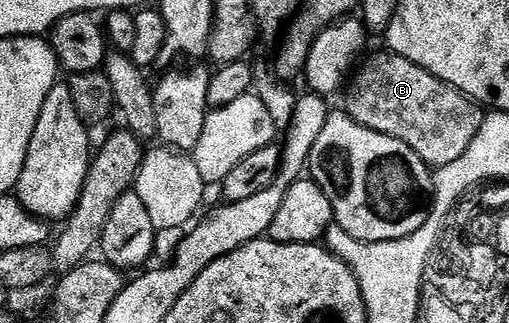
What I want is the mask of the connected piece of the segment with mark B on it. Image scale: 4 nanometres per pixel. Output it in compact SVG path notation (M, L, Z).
M393 53L374 55L358 71L354 80L349 80L348 90L345 92L346 104L344 110L360 125L373 131L384 133L388 137L396 137L404 141L404 145L412 148L431 168L437 169L444 165L452 165L456 157L464 157L464 149L472 145L476 133L480 133L480 125L484 118L484 111L464 93L457 91L452 85L440 81L440 77L433 75L428 69L408 61L404 57Z

